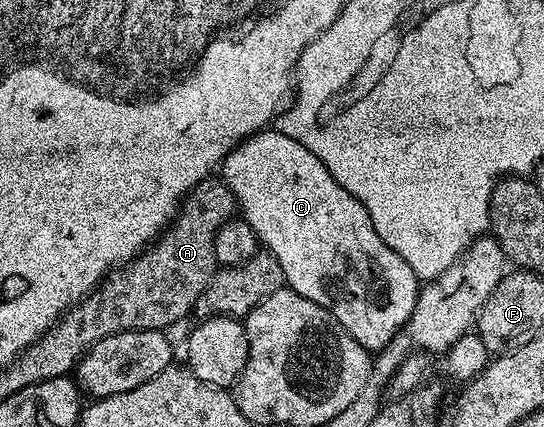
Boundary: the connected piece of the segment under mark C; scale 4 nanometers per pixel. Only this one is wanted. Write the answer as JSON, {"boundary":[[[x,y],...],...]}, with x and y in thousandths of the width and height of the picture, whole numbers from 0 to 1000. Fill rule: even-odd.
{"boundary":[[[509,300],[476,304],[412,372],[404,415],[430,454],[443,508],[460,527],[476,569],[515,609],[531,677],[608,726],[629,766],[673,820],[697,824],[732,785],[757,740],[757,721],[765,721],[772,656],[765,637],[691,553],[691,534],[684,534],[669,478],[662,478],[647,450],[625,440],[610,403],[603,403],[559,337],[544,337],[537,319]]]}

